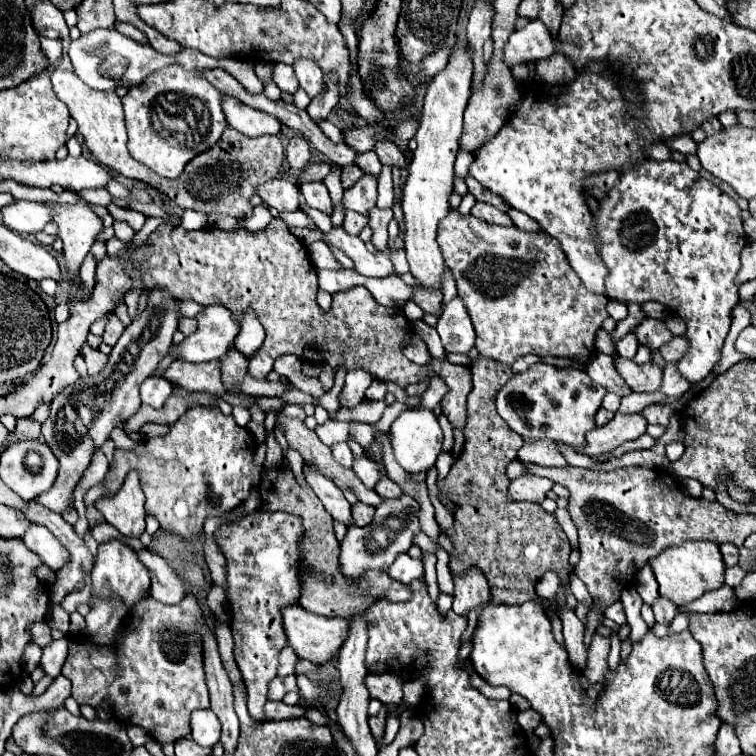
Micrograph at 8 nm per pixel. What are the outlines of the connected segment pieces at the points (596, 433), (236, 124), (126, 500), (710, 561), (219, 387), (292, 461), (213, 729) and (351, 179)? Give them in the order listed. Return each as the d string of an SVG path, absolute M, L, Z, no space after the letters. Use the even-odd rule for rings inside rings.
M640 413L634 415L618 415L604 427L596 427L586 433L586 443L582 447L572 447L584 455L602 455L610 453L614 447L622 445L624 441L638 439L646 433L646 421Z
M224 97L224 111L228 125L236 131L248 135L248 137L260 137L260 135L278 135L280 133L280 121L268 113L244 107L238 99Z
M136 471L128 473L120 491L108 499L98 499L96 507L100 507L104 519L114 525L126 537L140 537L144 533L144 493L138 481Z
M684 541L674 547L666 547L660 555L648 561L654 571L654 577L660 585L660 595L672 599L678 605L690 603L704 595L706 591L722 587L724 581L724 563L716 543L712 541Z
M176 359L172 361L164 377L170 379L172 383L178 383L180 387L188 391L206 391L206 393L219 397L226 394L226 392L221 392L224 391L224 385L220 383L220 363L218 361L188 363L184 359Z
M288 447L285 457L287 458L289 465L292 466L290 468L292 469L292 471L296 477L296 480L298 481L300 486L306 487L307 483L306 483L304 474L303 474L304 460L301 457L301 455L295 449Z
M198 709L192 713L192 739L200 747L214 747L220 739L220 721L210 709Z
M346 165L346 167L344 167L344 171L342 171L342 181L344 181L344 187L346 187L346 189L350 189L350 187L358 181L360 173L362 173L362 169L360 169L358 165Z

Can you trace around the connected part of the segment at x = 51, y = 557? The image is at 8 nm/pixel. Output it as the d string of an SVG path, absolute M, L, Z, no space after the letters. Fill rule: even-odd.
M32 523L32 527L22 537L26 547L34 551L44 565L48 565L52 571L60 571L64 565L70 563L68 549L44 527Z

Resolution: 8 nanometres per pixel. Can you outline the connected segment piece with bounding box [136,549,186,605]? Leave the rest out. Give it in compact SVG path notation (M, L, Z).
M140 549L136 551L138 559L148 567L150 577L152 577L152 587L150 587L150 597L154 597L160 603L180 603L186 595L184 591L184 583L180 583L180 577L176 575L176 571L154 551L148 549Z

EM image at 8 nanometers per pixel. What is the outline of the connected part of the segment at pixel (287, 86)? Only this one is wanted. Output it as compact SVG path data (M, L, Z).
M274 63L274 73L272 73L274 83L286 91L286 93L294 93L298 89L298 79L294 75L294 67L286 65L286 63Z

